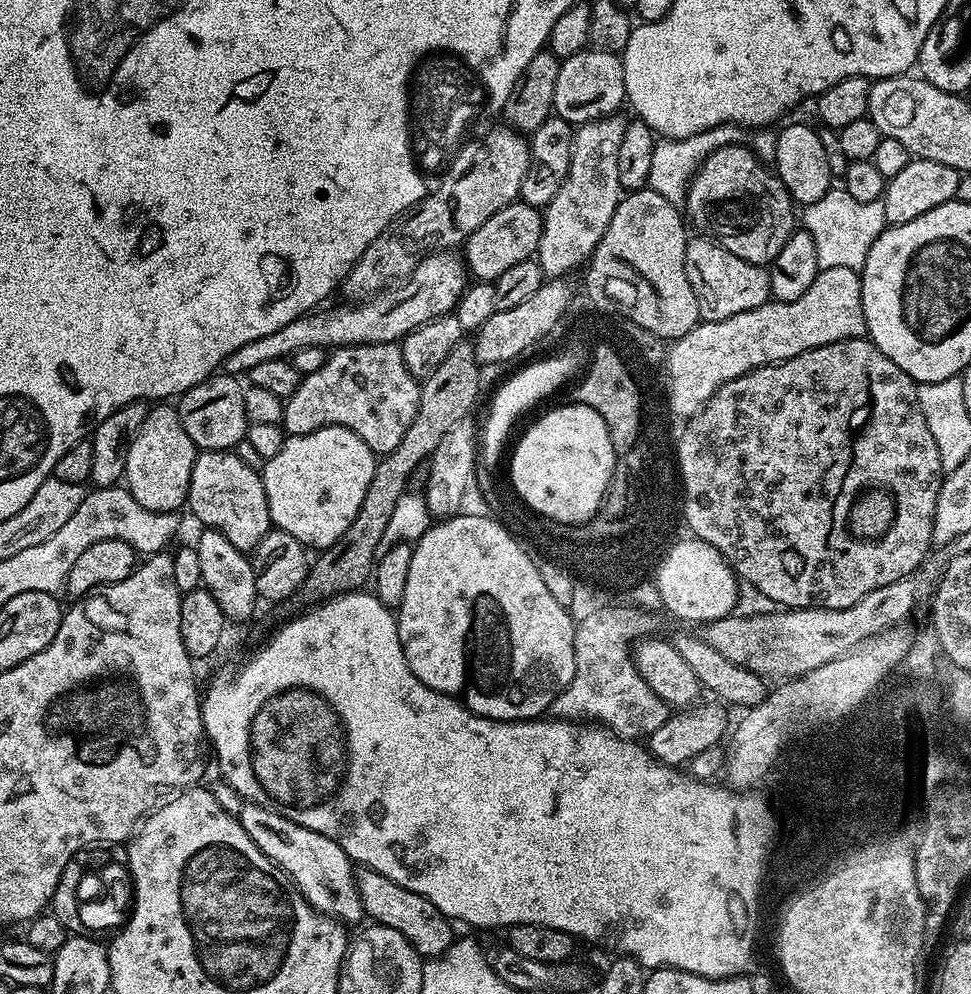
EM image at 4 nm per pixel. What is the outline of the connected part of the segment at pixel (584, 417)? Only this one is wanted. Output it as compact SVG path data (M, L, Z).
M561 403L527 425L523 442L516 452L518 491L524 492L540 512L548 512L556 520L584 520L596 508L604 480L608 480L608 468L612 468L606 422L596 412L588 412L588 408L568 408Z

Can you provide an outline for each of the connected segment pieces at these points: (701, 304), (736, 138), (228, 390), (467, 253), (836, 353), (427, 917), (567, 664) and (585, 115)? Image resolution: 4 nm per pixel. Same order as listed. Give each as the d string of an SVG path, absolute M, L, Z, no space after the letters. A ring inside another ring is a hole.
M696 235L689 239L686 246L686 278L690 278L690 286L694 286L701 321L734 318L734 314L768 303L772 287L767 267L746 262L738 258L738 254L730 254L730 250L707 235Z
M720 124L710 130L700 131L698 134L690 135L686 139L669 140L659 139L653 153L653 162L650 166L650 178L647 187L661 194L662 198L676 207L681 207L687 201L688 183L695 175L695 171L704 159L724 145L744 144L751 148L756 156L765 162L775 159L777 152L777 131L765 126L758 129L747 129L739 124Z
M213 374L178 397L182 430L190 434L197 449L205 452L227 452L235 449L235 444L245 443L250 423L244 401L246 388L244 384L240 385L240 382L234 376Z
M523 202L508 204L494 218L486 218L474 234L470 234L462 245L462 259L471 275L480 282L494 282L510 266L535 257L536 247L542 238L544 218L539 208L531 208Z
M857 338L854 340L839 340L833 344L826 346L818 346L817 348L808 348L802 354L798 354L789 360L782 360L779 364L767 364L761 368L756 368L753 372L742 374L738 378L734 378L730 382L726 382L721 388L710 397L706 402L706 406L702 406L702 412L699 413L699 419L692 423L692 427L688 428L684 434L684 439L680 443L680 461L683 465L684 472L682 480L684 488L688 494L687 512L688 520L691 520L692 527L700 536L704 536L706 540L710 540L713 546L721 552L728 560L728 565L732 567L733 572L745 585L753 584L762 595L768 600L773 600L773 605L783 606L784 608L845 608L846 606L854 606L854 602L858 602L858 598L866 598L866 594L870 594L870 590L878 590L878 586L890 586L890 582L898 582L904 576L911 576L917 568L923 565L924 561L929 559L930 552L928 548L933 547L932 543L932 527L934 526L934 506L938 502L938 490L940 489L940 481L944 479L946 473L939 462L937 443L934 442L934 435L930 434L930 427L927 426L926 418L923 417L923 408L919 402L919 394L917 392L917 383L910 379L906 373L898 366L894 366L894 362L890 362L890 358L886 358L886 354L882 354L882 350L878 350L878 346L874 346L871 340L867 338ZM873 486L879 486L892 495L895 504L895 512L893 514L893 522L888 528L888 532L881 534L876 539L860 539L859 536L853 535L849 527L849 516L852 512L854 503L865 490L871 489Z
M361 867L357 871L356 885L358 894L362 898L365 917L382 926L390 926L390 930L398 930L398 934L402 934L402 938L406 938L406 942L414 946L414 950L420 957L440 956L452 945L453 921L444 916L442 910L434 906L434 902L426 902L426 898L398 886L398 882L390 882L386 874L378 874L366 867Z
M491 515L437 519L415 541L410 558L410 575L406 578L406 590L396 612L398 638L402 642L402 650L412 673L436 692L456 697L474 715L485 716L491 720L535 720L543 717L551 709L558 694L562 694L566 686L570 686L570 678L574 678L572 650L575 626L567 610L550 595L550 590L546 590L546 582L542 582L542 574L538 573L537 567L524 560L524 551L523 543Z
M591 46L578 54L560 61L558 82L554 82L555 115L561 116L573 126L589 124L591 120L600 120L621 111L625 103L624 62L617 53L607 52Z

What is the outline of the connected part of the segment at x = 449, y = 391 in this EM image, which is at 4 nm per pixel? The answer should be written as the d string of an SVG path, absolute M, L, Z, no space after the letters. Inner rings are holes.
M461 342L454 346L454 350L450 350L450 354L446 354L446 358L442 358L438 370L422 381L418 414L414 414L410 430L406 430L402 442L398 442L390 454L377 459L374 478L370 478L370 487L366 489L366 498L362 498L362 506L354 522L350 522L346 534L342 534L334 546L323 549L317 555L320 557L311 561L304 583L283 601L285 617L291 618L331 596L359 592L369 583L378 553L384 544L386 526L394 514L394 506L398 506L398 502L409 491L408 475L431 457L438 442L442 442L446 430L450 430L457 422L469 419L471 412L468 411L475 406L480 396L480 372L482 365L476 361L475 347L471 343Z

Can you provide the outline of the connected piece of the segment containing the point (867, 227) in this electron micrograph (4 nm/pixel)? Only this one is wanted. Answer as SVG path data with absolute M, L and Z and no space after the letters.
M834 186L818 202L807 205L802 212L803 231L814 238L814 250L818 250L818 266L821 270L834 266L846 266L857 270L864 267L870 246L883 234L884 201L857 202L843 186Z

